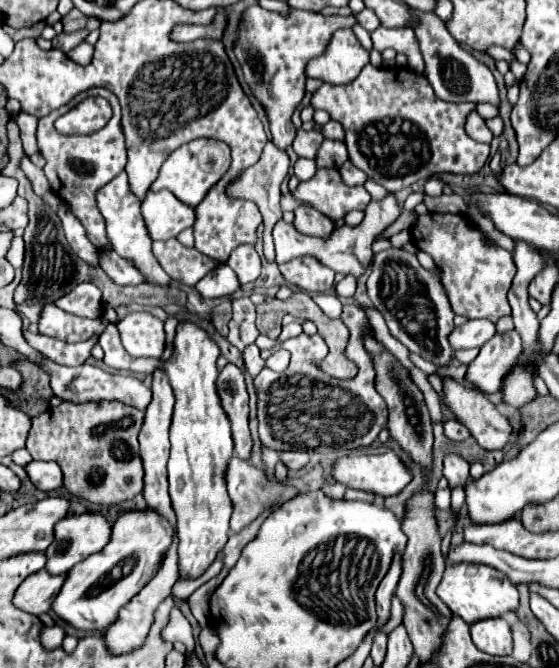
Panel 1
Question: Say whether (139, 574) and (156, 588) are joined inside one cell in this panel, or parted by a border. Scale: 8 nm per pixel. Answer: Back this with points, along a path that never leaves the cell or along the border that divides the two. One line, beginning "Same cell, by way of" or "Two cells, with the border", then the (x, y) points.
Two cells, with the border (102, 632), (106, 631), (116, 621), (120, 610), (156, 575), (164, 559), (165, 551), (172, 543), (173, 535), (176, 532)

